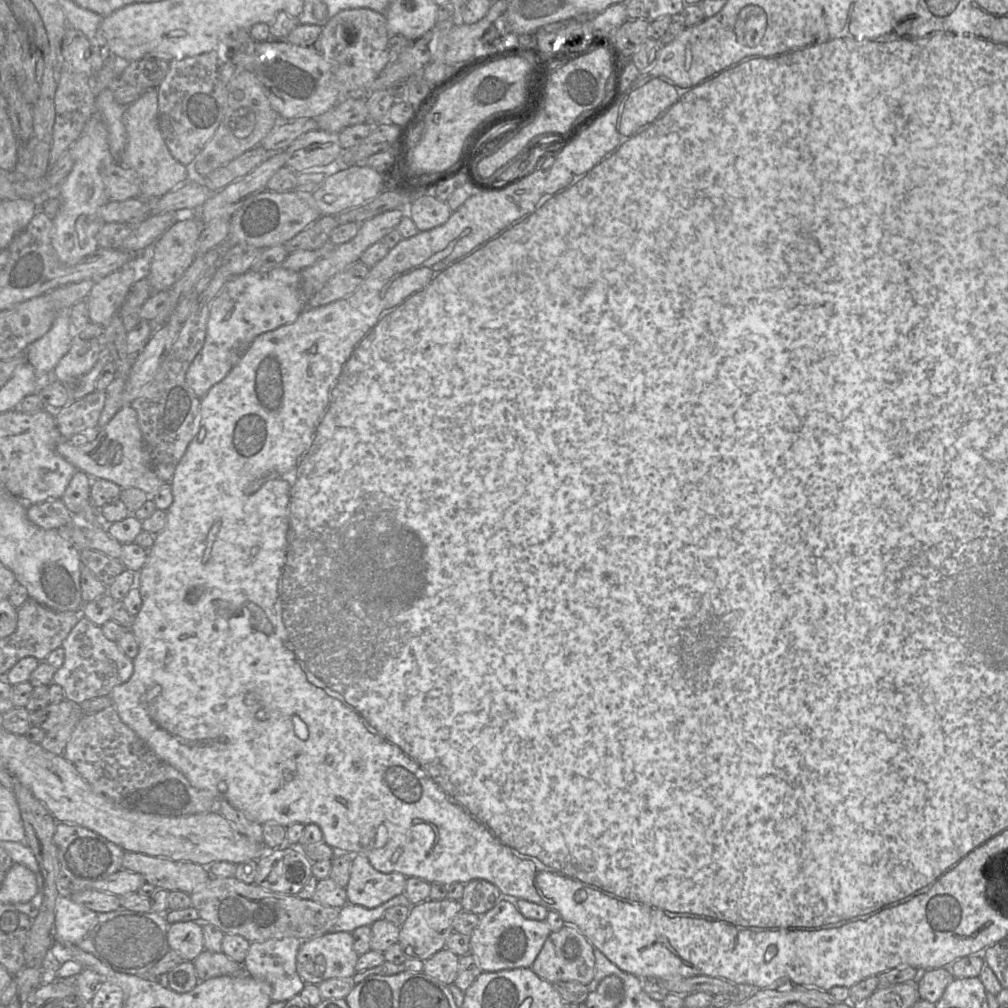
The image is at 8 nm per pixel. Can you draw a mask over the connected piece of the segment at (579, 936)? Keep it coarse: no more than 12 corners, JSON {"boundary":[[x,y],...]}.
{"boundary":[[564,924],[530,968],[550,983],[588,985],[594,947]]}

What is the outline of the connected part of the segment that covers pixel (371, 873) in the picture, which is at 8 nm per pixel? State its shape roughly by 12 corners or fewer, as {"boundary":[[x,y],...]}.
{"boundary":[[353,855],[347,902],[375,908],[405,892],[407,877]]}

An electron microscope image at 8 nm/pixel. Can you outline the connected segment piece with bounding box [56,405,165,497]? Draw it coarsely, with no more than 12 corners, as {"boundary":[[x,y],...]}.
{"boundary":[[123,406],[82,446],[57,453],[92,479],[153,496],[154,472],[138,415]]}

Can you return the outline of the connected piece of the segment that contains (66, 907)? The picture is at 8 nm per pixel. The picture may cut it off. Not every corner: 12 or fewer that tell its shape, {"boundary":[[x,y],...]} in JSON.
{"boundary":[[57,879],[55,943],[147,976],[170,951],[163,914],[95,912]]}

